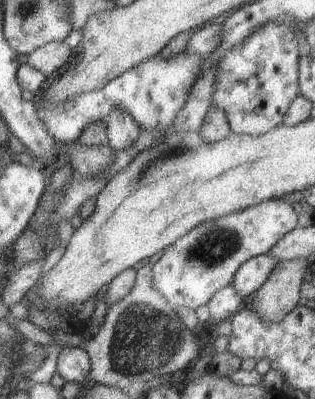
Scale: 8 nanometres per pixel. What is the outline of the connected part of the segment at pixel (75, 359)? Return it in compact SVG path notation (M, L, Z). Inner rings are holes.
M62 347L56 357L56 371L65 381L82 382L89 374L90 362L85 350Z

